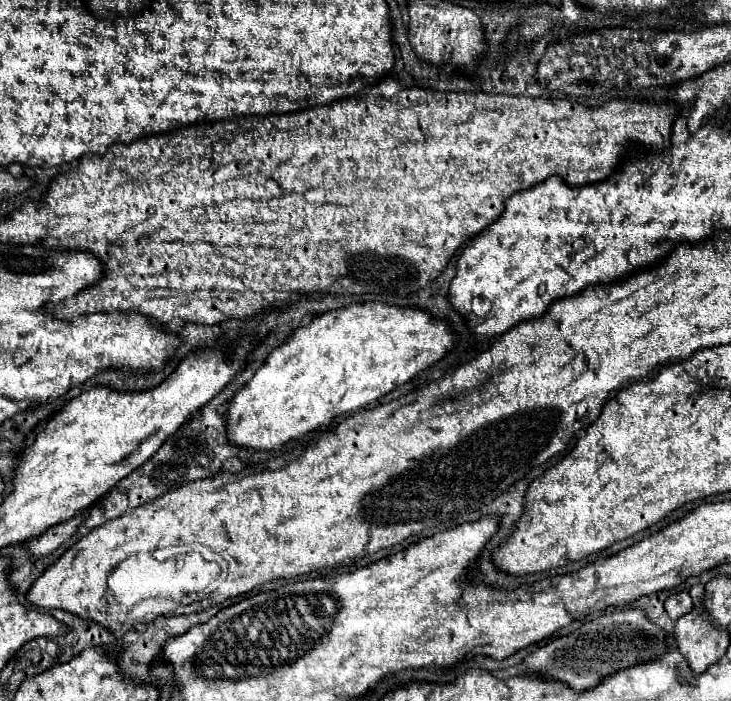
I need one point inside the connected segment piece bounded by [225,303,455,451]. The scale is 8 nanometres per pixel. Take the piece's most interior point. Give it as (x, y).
(344, 359)

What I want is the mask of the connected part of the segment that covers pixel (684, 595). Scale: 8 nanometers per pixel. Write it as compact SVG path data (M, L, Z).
M687 591L669 595L669 599L665 601L665 611L667 611L667 615L669 615L673 621L677 621L679 617L687 615L691 609L693 609L693 601L691 601L691 597L689 597Z

